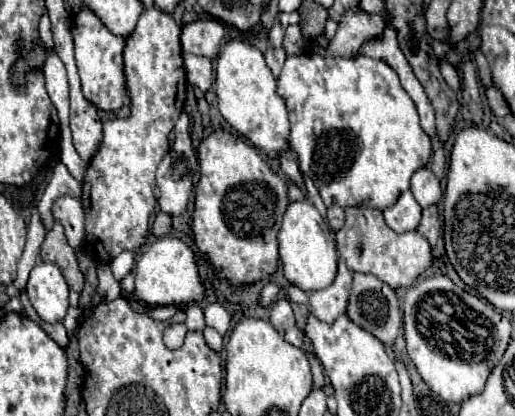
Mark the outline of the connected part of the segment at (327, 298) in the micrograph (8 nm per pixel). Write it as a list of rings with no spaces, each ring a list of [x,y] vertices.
[[[341,259],[335,281],[329,287],[313,291],[309,295],[311,315],[325,323],[333,323],[339,315],[343,315],[345,307],[347,307],[347,299],[349,299],[351,279],[353,279],[353,273],[345,267],[345,263]]]

